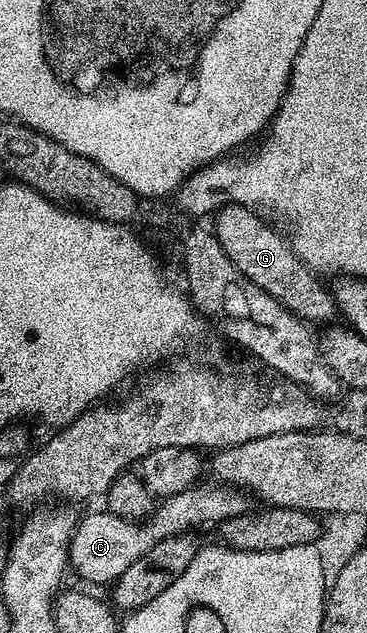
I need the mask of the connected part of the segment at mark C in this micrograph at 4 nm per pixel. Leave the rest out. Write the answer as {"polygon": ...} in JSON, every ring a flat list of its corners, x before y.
{"polygon":[[196,484,188,490,177,492,176,495,164,497,152,513,142,520,119,518,108,512,78,519,71,537,70,569,75,569,87,582,114,583,115,579,121,576,121,572,129,568,129,564,141,560,145,552,161,544,166,538,194,531,194,526,203,526,206,522,220,524,248,513,247,498,248,495,237,486,211,484,211,487,207,487]]}

